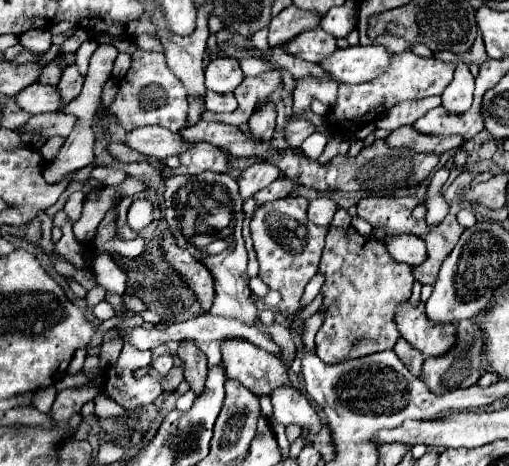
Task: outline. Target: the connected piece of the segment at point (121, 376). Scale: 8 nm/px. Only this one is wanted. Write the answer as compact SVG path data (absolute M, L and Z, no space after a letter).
M123 343L117 363L107 371L105 389L103 389L105 395L113 397L125 409L153 403L157 397L161 397L163 387L161 387L159 379L155 379L151 375L145 375L141 379L133 377L133 371L150 364L151 360L152 352L150 350L140 351L129 343Z

